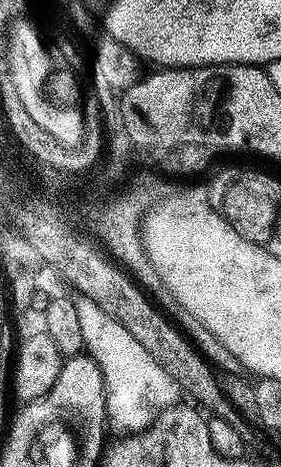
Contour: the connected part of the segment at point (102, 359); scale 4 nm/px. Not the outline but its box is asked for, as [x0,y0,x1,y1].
[74,295,175,429]

